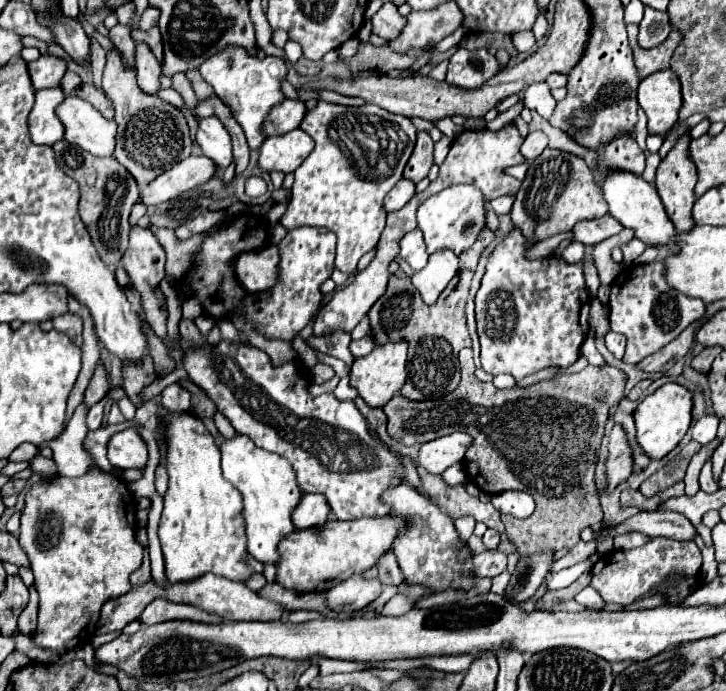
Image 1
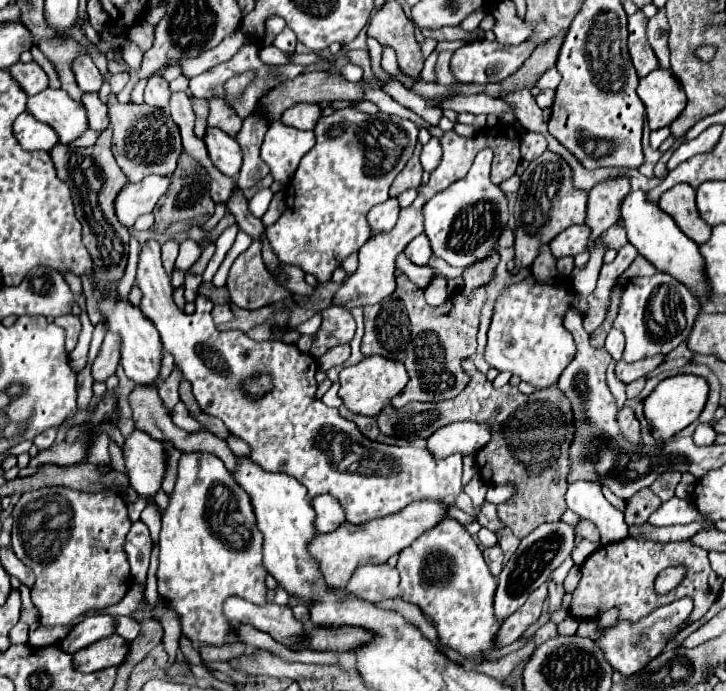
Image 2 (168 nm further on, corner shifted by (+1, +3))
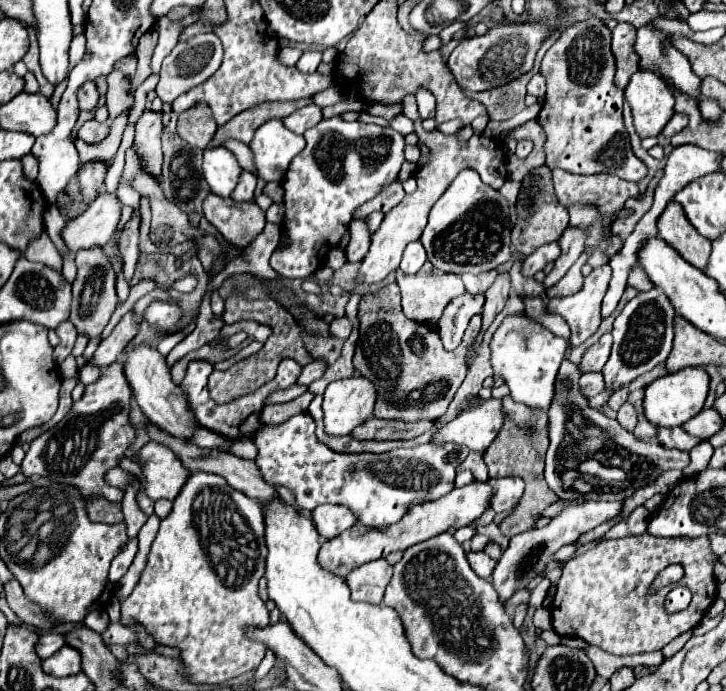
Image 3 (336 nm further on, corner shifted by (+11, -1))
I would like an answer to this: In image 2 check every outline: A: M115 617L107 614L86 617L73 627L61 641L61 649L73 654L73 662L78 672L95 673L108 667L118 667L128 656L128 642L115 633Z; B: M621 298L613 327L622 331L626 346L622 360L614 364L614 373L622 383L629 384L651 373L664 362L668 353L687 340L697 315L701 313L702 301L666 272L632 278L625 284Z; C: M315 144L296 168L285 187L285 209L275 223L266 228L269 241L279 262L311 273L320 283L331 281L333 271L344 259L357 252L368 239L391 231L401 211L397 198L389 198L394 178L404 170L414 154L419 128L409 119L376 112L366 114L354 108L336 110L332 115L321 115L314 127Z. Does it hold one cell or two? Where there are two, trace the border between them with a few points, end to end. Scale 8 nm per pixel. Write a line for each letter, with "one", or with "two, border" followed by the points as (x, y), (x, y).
A: two, border (114, 631), (112, 634), (99, 638), (73, 654)
B: two, border (665, 357), (662, 354), (653, 354), (631, 362), (622, 360)
C: two, border (388, 198), (376, 204), (365, 215), (370, 237)

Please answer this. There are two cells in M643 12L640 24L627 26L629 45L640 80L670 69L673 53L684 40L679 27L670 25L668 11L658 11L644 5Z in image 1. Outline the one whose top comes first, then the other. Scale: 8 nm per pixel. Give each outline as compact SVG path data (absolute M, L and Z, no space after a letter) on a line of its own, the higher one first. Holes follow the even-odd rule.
M644 5L643 12L641 23L638 24L638 43L645 49L659 46L670 33L668 11L658 11Z
M628 25L629 45L632 48L634 63L638 78L643 80L655 72L670 69L670 60L676 48L684 40L684 35L678 26L670 25L667 39L659 46L649 49L642 48L638 43L638 25Z

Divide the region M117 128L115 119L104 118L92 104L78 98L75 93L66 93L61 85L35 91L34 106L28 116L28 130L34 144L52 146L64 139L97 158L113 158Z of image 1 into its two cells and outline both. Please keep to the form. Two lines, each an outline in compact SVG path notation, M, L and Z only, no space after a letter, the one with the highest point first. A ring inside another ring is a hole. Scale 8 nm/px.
M61 85L35 91L34 106L28 116L28 130L34 144L52 146L64 139L64 126L56 115L56 107L67 96Z
M68 94L56 107L56 115L63 122L64 141L77 145L97 158L113 158L118 125L107 119L89 102Z

